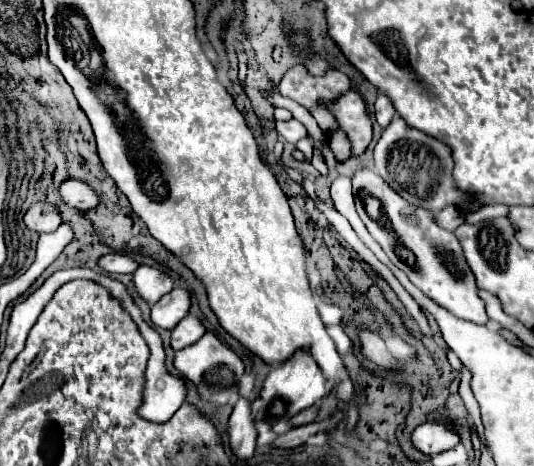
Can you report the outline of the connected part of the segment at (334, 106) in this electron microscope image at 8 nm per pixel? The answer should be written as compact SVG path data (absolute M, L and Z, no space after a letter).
M349 89L347 93L339 95L335 101L321 103L321 107L329 109L337 117L339 129L347 135L347 139L351 143L349 157L357 157L357 155L365 153L365 149L369 147L369 143L373 139L373 125L367 115L363 97L357 91Z

